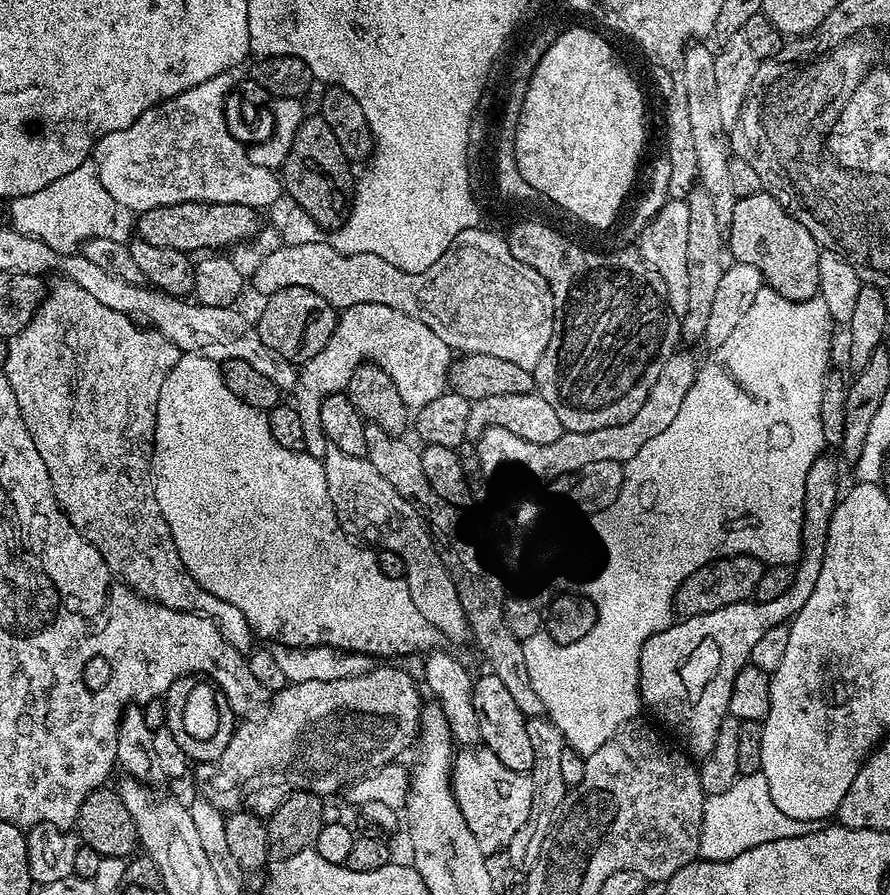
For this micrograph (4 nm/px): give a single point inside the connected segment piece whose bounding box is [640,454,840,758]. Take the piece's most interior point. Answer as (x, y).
(686, 670)

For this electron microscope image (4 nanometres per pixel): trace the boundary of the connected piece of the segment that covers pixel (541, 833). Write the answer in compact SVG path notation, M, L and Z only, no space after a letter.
M532 718L526 726L526 734L530 738L530 747L534 750L534 766L530 773L532 805L528 821L522 826L522 830L518 830L518 834L514 834L514 838L510 838L506 849L510 854L510 862L514 862L517 870L527 870L535 866L566 795L562 782L562 750L566 745L558 726L554 726L547 718Z

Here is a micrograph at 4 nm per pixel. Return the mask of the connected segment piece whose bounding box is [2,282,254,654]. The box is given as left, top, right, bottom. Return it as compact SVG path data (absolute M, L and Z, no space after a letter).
M60 282L56 289L49 291L44 297L44 301L40 303L40 309L36 311L36 317L34 317L19 334L11 337L7 341L8 343L8 357L2 365L2 375L10 382L10 390L14 390L14 398L18 398L18 406L22 410L22 422L26 422L26 430L30 430L30 438L34 438L34 446L38 450L38 454L42 454L42 462L46 462L46 474L50 474L50 482L54 486L54 494L56 500L60 504L60 509L66 514L66 518L70 518L70 522L76 529L79 530L86 537L97 550L102 554L102 558L110 566L110 570L115 576L124 581L133 592L137 592L145 600L151 600L154 604L161 604L167 608L173 608L179 612L199 612L200 615L209 618L214 618L216 625L219 626L220 632L226 638L226 642L230 642L240 652L245 654L251 653L254 648L252 640L254 641L254 633L250 625L246 622L246 618L242 614L242 610L238 610L238 606L230 606L230 602L222 602L222 598L214 598L214 594L210 594L202 586L198 586L196 579L189 574L186 570L186 566L182 562L182 558L178 554L178 546L174 546L174 538L170 534L170 526L166 526L166 518L162 518L162 510L158 510L158 502L156 501L156 495L154 494L154 486L152 485L152 450L154 447L154 430L156 429L156 403L158 402L158 394L162 394L162 382L166 382L166 374L170 370L174 370L174 366L179 362L181 358L181 350L178 346L174 346L174 342L170 342L170 338L166 338L161 332L154 332L150 328L145 328L139 324L134 323L132 319L126 314L118 314L118 310L110 310L110 306L102 306L102 302L98 302L98 298L94 298L90 294L86 294L86 290L82 290L82 286L73 284L71 282Z

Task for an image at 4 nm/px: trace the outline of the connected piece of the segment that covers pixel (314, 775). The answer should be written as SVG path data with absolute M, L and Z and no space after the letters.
M380 666L361 676L338 678L334 682L288 684L269 699L263 714L237 723L226 750L216 760L195 765L196 788L200 791L197 793L219 812L253 812L261 818L272 816L295 792L312 792L321 798L343 793L349 784L387 764L397 763L400 755L415 745L422 711L421 689L418 684L416 689L416 684L407 670Z

